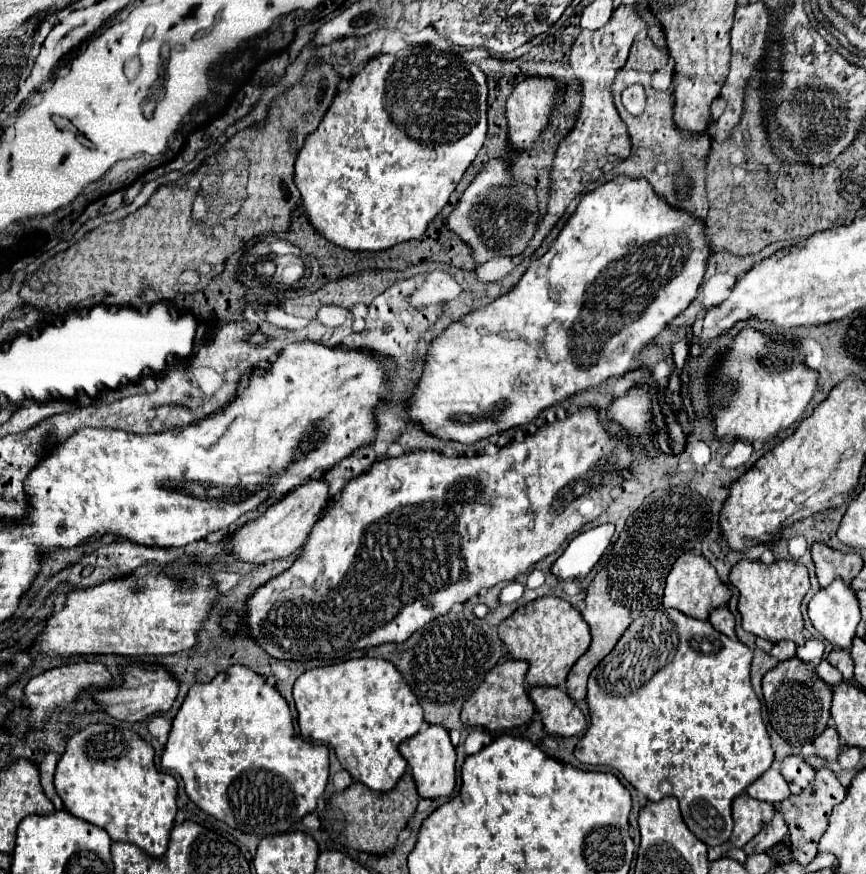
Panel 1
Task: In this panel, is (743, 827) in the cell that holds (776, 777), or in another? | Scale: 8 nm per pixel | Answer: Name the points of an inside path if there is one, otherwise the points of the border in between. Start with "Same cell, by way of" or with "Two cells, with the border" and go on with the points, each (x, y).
Two cells, with the border (746, 792), (748, 795), (750, 795), (750, 797), (759, 799), (760, 801), (767, 801), (768, 803), (773, 803), (775, 806), (778, 807)

